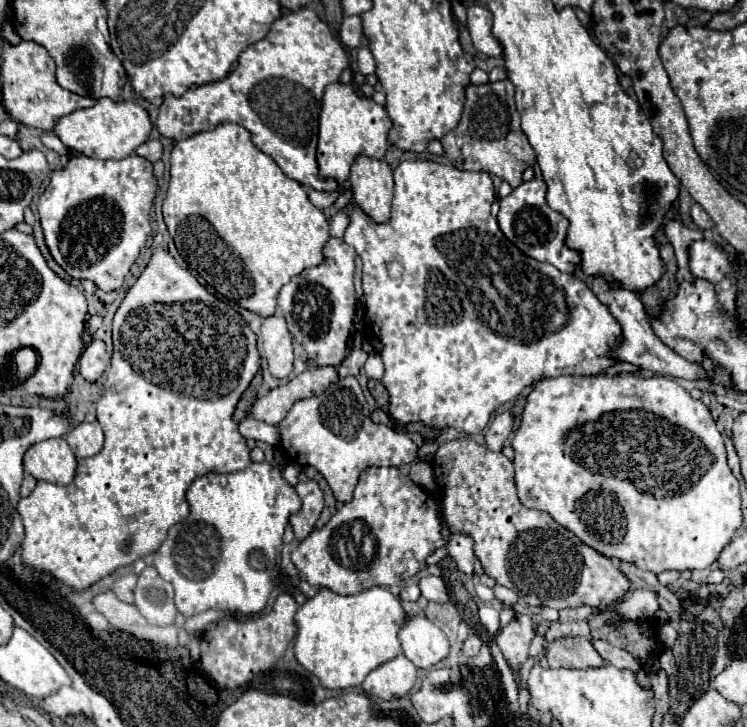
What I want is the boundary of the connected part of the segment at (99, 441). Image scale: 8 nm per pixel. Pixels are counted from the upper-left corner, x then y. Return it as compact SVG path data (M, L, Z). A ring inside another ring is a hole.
M82 422L66 434L66 442L70 444L76 458L88 458L88 456L96 456L102 450L104 434L98 424Z

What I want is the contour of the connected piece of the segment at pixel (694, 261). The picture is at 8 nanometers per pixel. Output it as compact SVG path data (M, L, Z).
M700 240L690 244L690 270L696 278L720 282L730 270L730 260L724 244L714 240Z

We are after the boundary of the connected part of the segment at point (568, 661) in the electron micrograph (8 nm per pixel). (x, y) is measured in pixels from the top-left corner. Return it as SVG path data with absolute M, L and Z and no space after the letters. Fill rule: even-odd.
M564 636L554 642L548 642L546 662L552 668L588 668L604 664L604 660L592 648L590 640L576 636Z

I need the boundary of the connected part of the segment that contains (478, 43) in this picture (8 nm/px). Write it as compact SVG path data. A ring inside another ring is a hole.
M470 6L468 8L468 32L472 44L478 52L486 56L500 56L500 44L492 36L492 14L484 6Z

